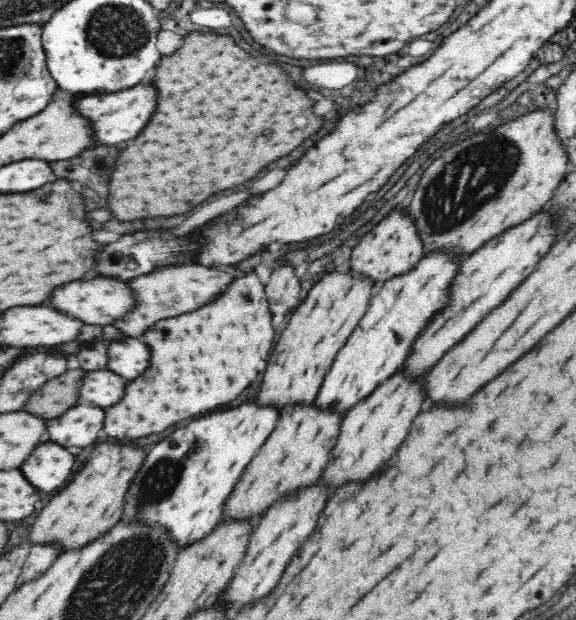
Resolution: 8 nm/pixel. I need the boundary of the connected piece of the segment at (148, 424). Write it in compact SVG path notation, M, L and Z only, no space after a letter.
M248 272L238 276L212 304L152 324L144 332L152 350L150 368L126 386L126 396L114 408L106 410L106 434L118 440L158 434L170 424L236 400L254 384L268 367L276 336L265 287L256 272Z

